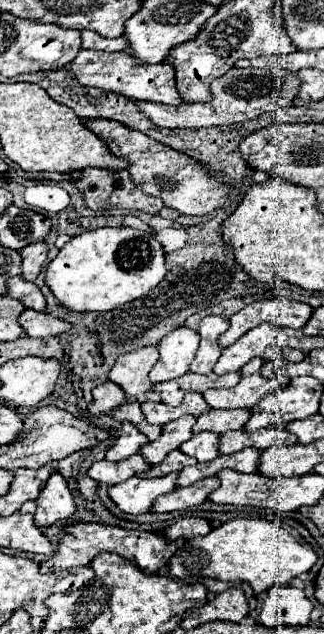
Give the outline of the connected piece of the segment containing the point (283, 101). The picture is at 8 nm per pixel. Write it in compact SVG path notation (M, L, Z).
M229 69L225 75L217 77L211 87L211 101L207 103L187 103L187 105L161 105L161 103L149 103L139 101L139 109L147 113L147 117L157 127L215 127L215 125L233 125L247 119L255 119L261 113L275 111L281 107L289 107L299 87L299 79L291 71L283 69Z

